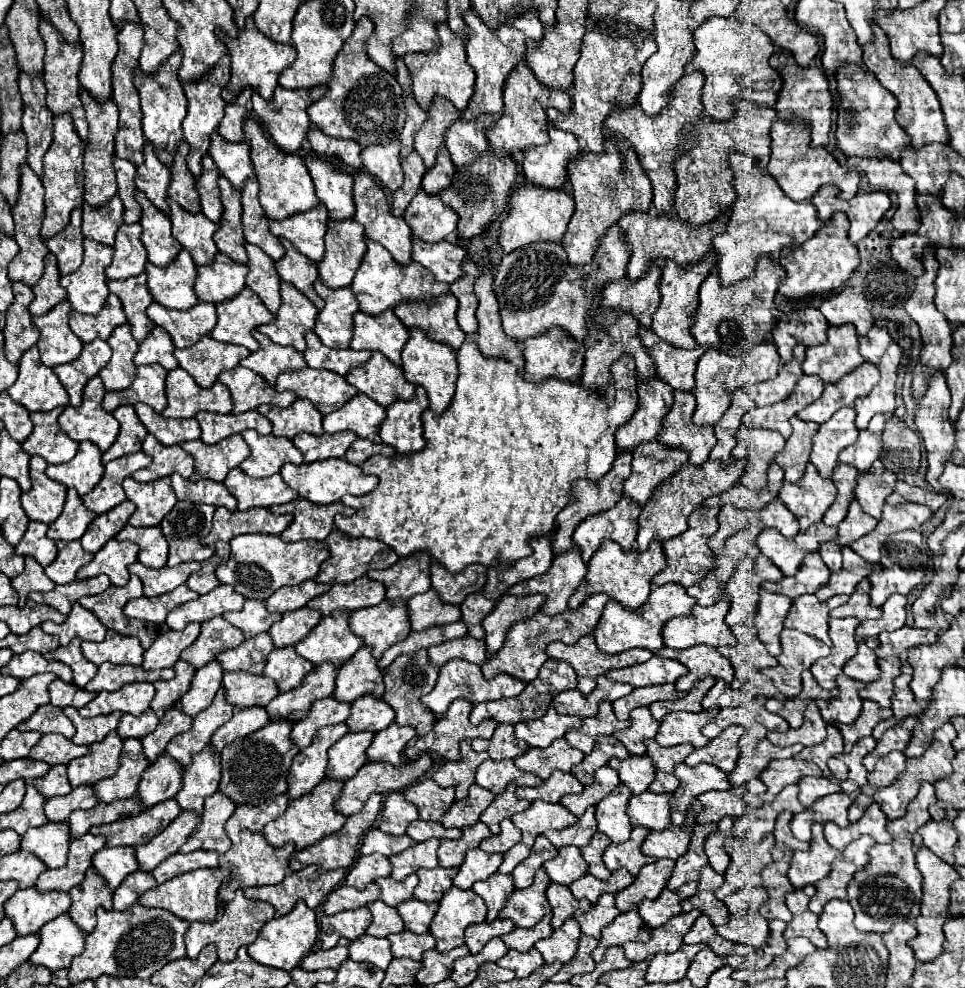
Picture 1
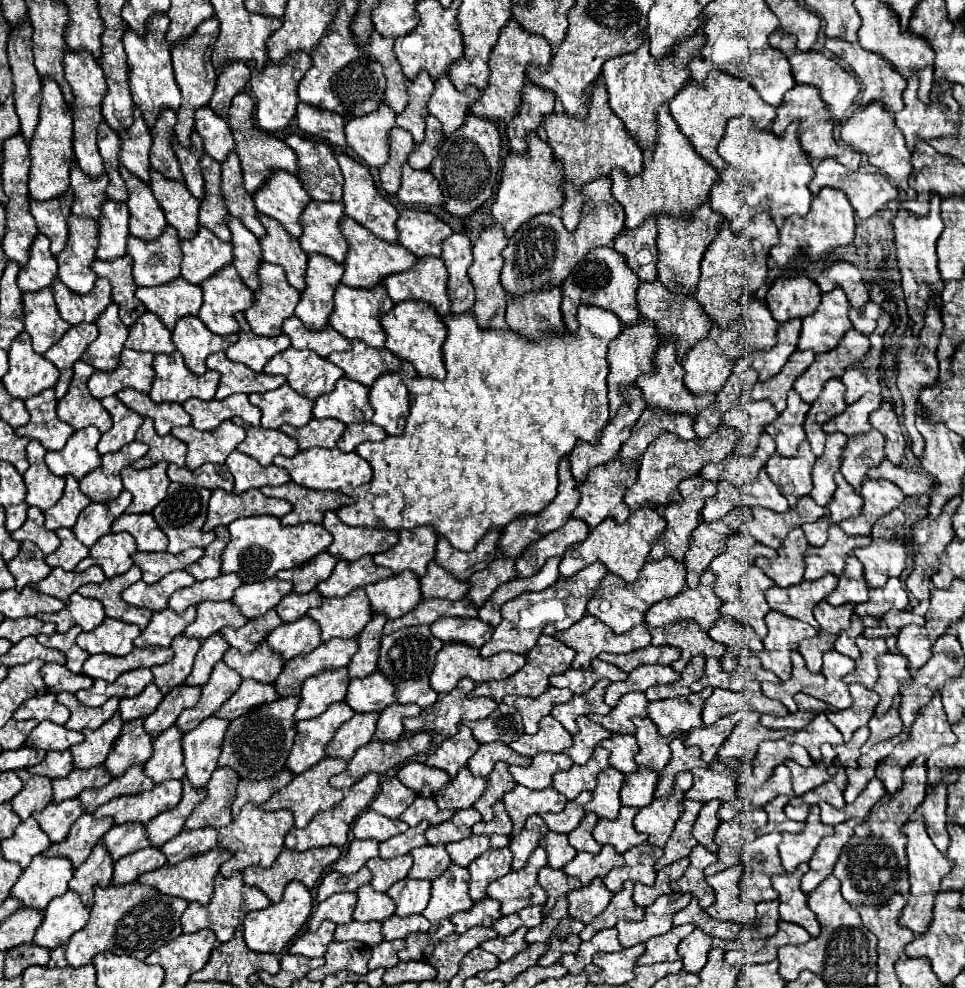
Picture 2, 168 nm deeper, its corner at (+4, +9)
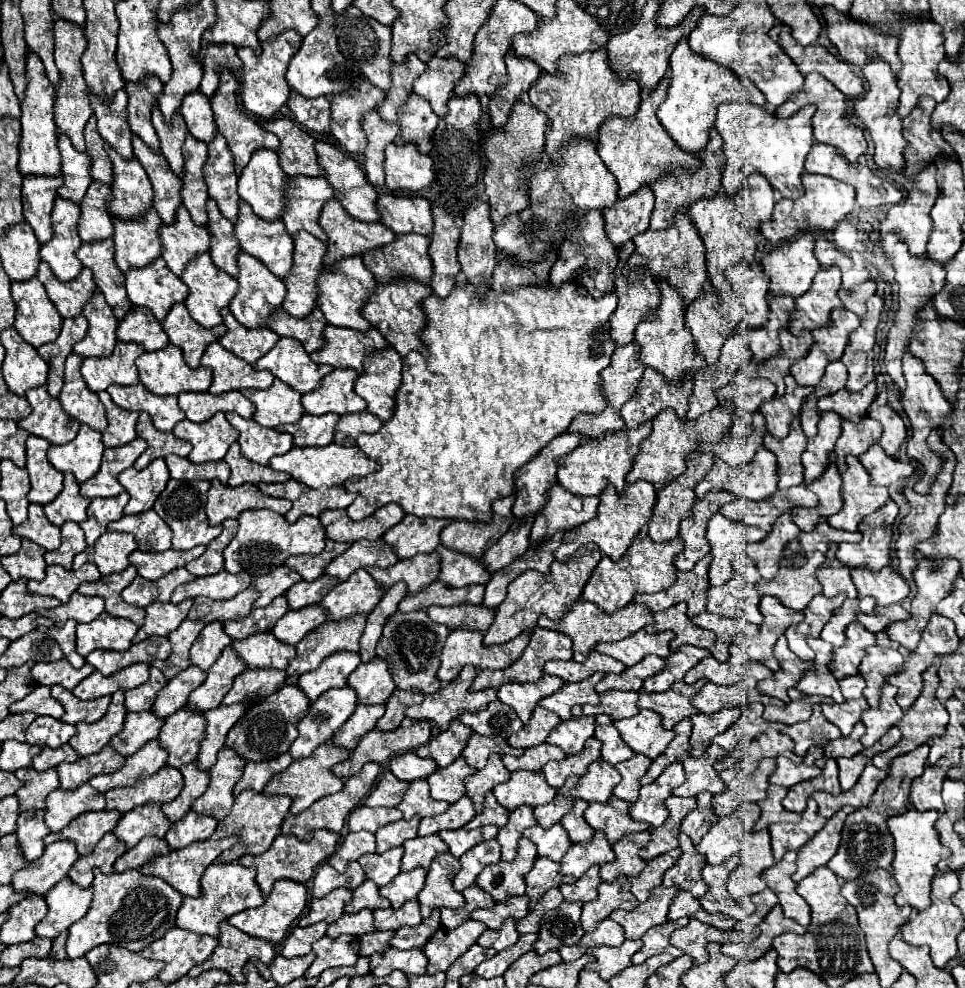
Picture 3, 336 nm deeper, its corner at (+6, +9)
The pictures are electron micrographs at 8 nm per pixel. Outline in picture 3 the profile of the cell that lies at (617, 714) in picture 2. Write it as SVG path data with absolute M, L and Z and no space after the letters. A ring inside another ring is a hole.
M607 691L607 693L601 695L601 705L599 707L585 705L583 707L583 713L585 715L605 713L613 721L625 719L625 717L633 717L633 715L639 713L637 699L639 699L639 693L637 691Z

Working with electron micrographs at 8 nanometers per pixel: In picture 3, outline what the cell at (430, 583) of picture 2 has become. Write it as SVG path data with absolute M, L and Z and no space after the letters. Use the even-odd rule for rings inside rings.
M443 545L437 547L437 553L441 557L441 571L437 579L447 587L459 589L463 585L485 585L491 579L481 561L473 561L473 557L463 557Z

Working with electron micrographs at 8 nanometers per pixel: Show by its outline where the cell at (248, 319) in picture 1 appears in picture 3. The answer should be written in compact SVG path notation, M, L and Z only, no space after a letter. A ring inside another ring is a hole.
M203 253L199 255L197 259L193 259L185 273L181 275L183 283L189 287L189 299L185 301L185 307L189 311L189 315L199 323L203 325L205 329L213 329L217 325L223 323L221 319L221 309L223 307L229 307L229 301L233 299L233 295L237 295L237 281L233 277L229 277L227 273L221 273L221 269L217 269L217 265L213 265L209 253Z

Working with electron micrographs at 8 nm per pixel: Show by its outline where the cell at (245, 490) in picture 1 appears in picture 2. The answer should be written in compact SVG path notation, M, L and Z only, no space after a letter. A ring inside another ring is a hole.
M233 451L227 457L227 467L235 479L235 493L245 493L249 487L265 487L265 485L285 485L291 481L289 473L285 469L279 469L275 465L263 467L249 455L241 451Z

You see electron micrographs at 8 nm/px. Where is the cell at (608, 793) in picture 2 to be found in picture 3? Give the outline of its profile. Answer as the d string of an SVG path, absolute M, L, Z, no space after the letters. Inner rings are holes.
M603 759L589 765L589 771L581 777L579 785L571 793L575 799L583 799L587 803L609 801L615 785L619 785L619 781L621 781L621 775L613 765L609 765L605 761L601 763L601 761Z

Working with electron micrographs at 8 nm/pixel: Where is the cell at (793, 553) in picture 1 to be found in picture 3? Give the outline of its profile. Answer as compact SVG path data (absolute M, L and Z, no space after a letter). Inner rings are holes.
M797 485L785 491L777 491L773 497L767 497L763 501L751 501L751 499L739 497L733 503L721 507L721 513L731 521L753 525L769 533L781 513L791 511L795 507L809 509L815 505L817 505L815 493L811 493L805 485Z

